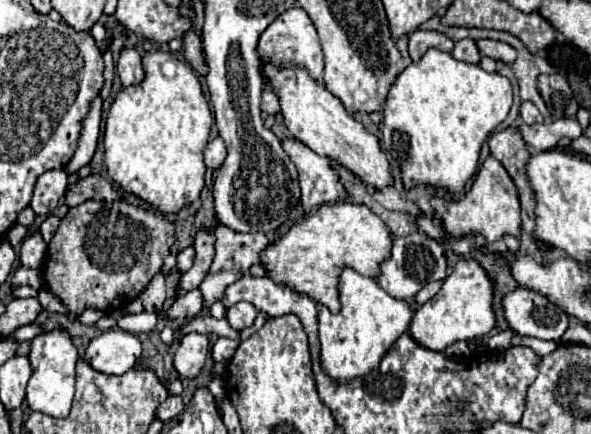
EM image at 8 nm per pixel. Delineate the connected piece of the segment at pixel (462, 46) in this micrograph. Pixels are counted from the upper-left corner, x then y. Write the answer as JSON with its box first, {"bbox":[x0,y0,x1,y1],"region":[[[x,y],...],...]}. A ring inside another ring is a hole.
{"bbox":[452,39,482,63],"region":[[[472,39],[458,41],[452,55],[456,59],[460,59],[460,61],[466,61],[466,63],[480,63],[480,59],[482,59],[482,55],[480,55],[480,51],[476,47],[476,41],[472,41]]]}

